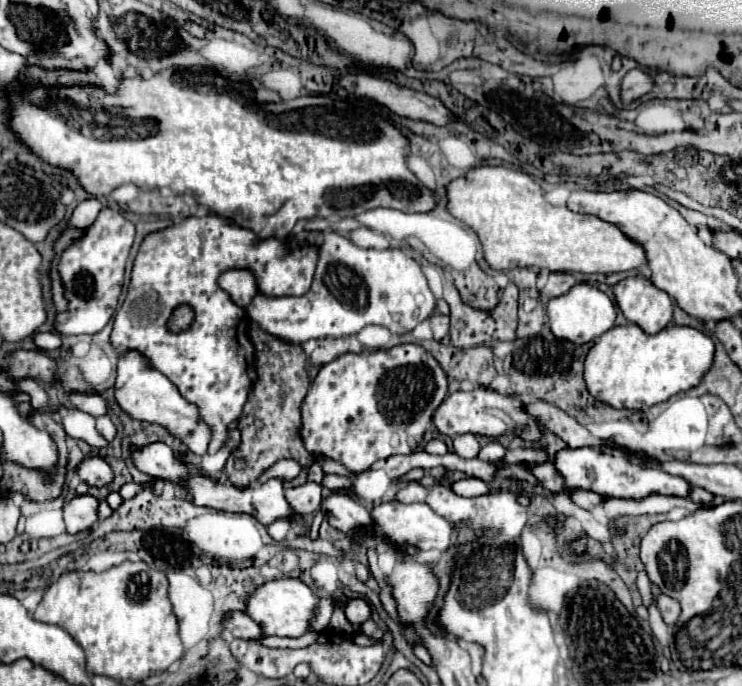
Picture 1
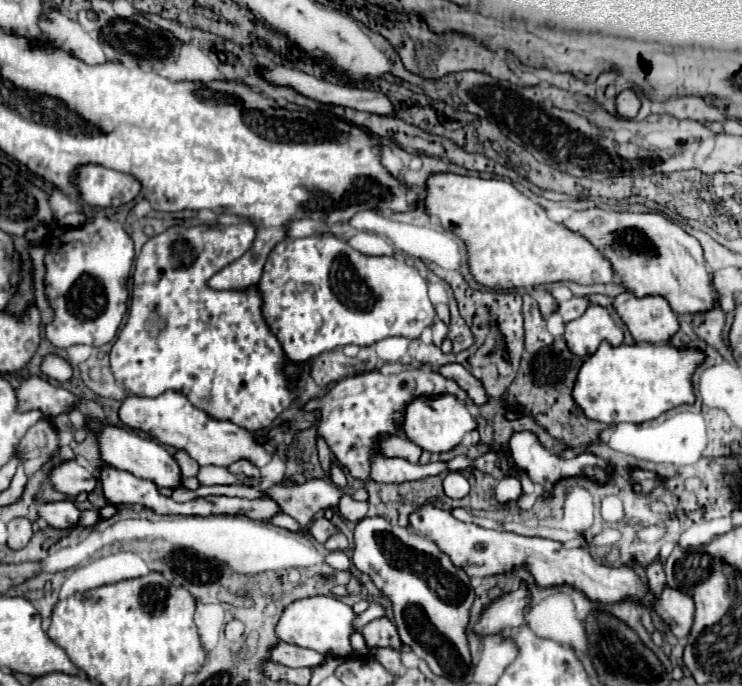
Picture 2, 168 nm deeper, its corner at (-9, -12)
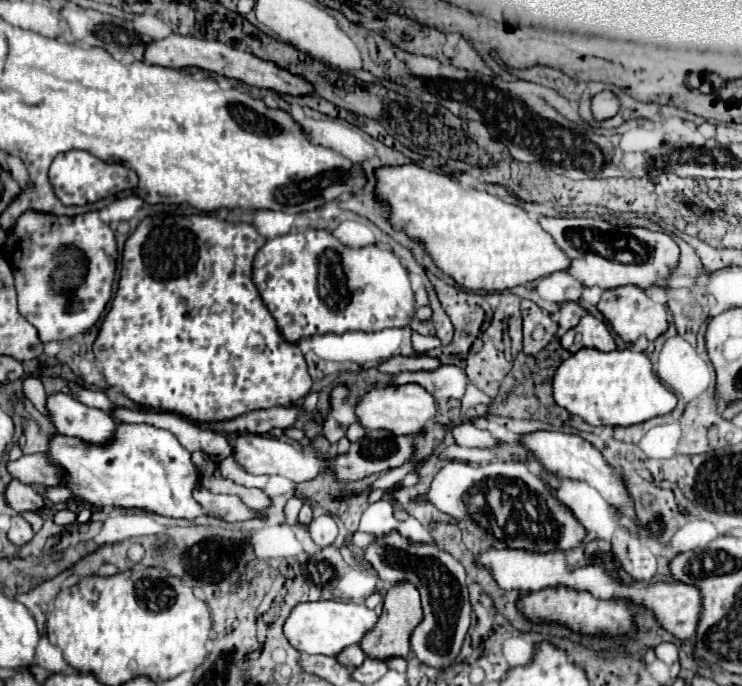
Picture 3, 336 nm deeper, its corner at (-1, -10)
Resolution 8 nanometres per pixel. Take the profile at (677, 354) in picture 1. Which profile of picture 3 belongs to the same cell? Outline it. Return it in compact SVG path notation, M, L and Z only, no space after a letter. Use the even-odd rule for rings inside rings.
M584 348L566 358L552 378L552 398L558 406L566 408L570 414L580 416L584 422L592 426L632 426L646 422L654 416L664 416L674 410L676 396L670 392L654 374L652 362L644 352L632 350L614 350L614 352L600 352L594 348Z

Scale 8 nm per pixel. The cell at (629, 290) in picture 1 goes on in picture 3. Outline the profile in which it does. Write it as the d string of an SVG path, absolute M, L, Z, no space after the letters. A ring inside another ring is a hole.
M618 286L602 292L602 298L598 302L598 310L604 314L604 318L610 322L614 332L628 344L636 342L640 336L648 340L656 340L662 332L668 328L668 314L666 308L658 302L652 302L642 288L638 286Z

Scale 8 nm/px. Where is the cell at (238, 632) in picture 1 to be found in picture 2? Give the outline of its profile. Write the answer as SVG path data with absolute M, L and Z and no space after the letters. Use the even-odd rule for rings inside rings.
M278 642L276 646L270 648L270 660L284 664L284 666L292 666L292 668L298 668L298 666L316 668L318 664L324 662L324 654L318 654L318 652L312 652L306 648L298 648L298 646L292 646L286 642Z

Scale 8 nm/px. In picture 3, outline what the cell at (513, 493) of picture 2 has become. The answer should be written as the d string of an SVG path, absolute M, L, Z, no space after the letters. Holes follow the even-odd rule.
M448 462L434 476L430 488L424 494L418 494L414 500L430 502L440 512L452 516L456 522L462 522L470 534L496 550L510 548L540 554L552 550L564 552L582 546L588 538L588 530L554 496L548 482L530 474L520 462Z

